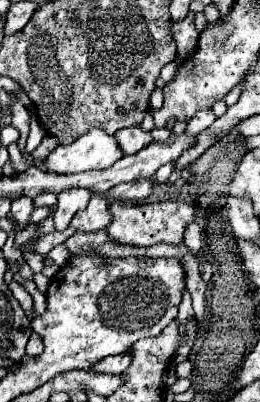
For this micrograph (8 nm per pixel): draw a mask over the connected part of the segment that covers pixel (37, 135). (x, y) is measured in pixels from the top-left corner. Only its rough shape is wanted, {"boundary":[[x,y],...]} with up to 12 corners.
{"boundary":[[33,118],[26,142],[28,153],[34,151],[45,136],[40,122]]}

